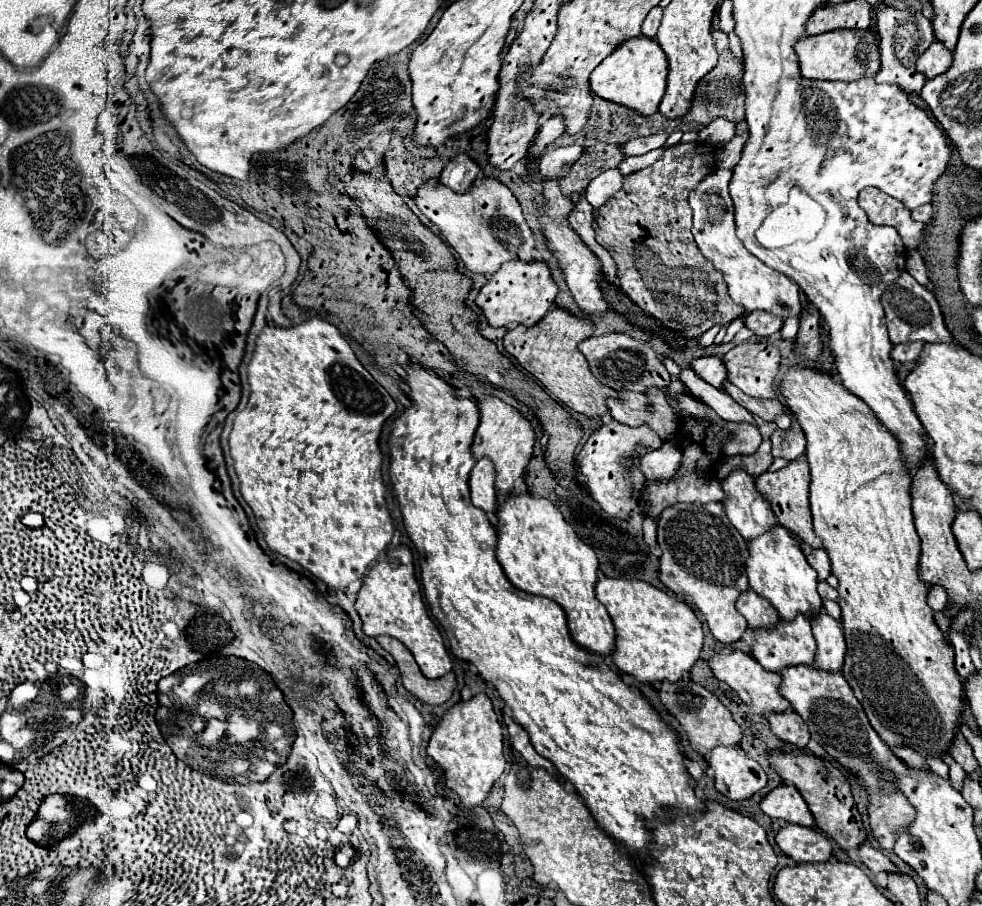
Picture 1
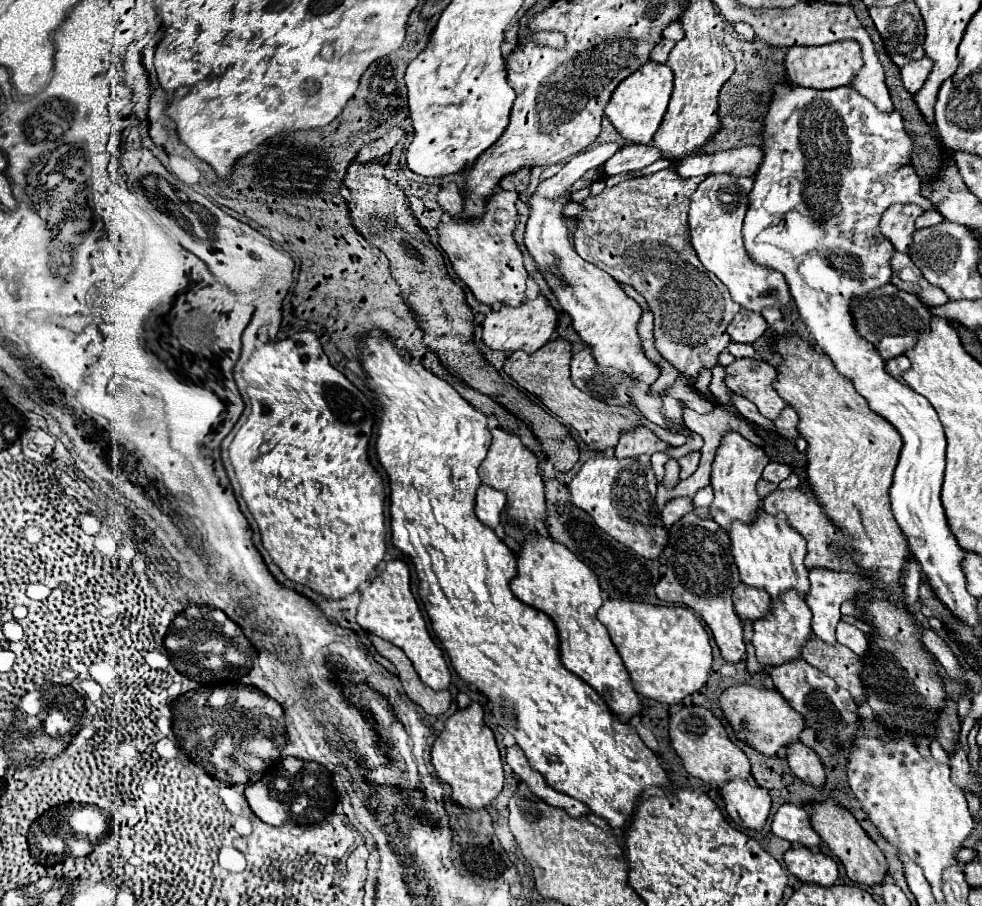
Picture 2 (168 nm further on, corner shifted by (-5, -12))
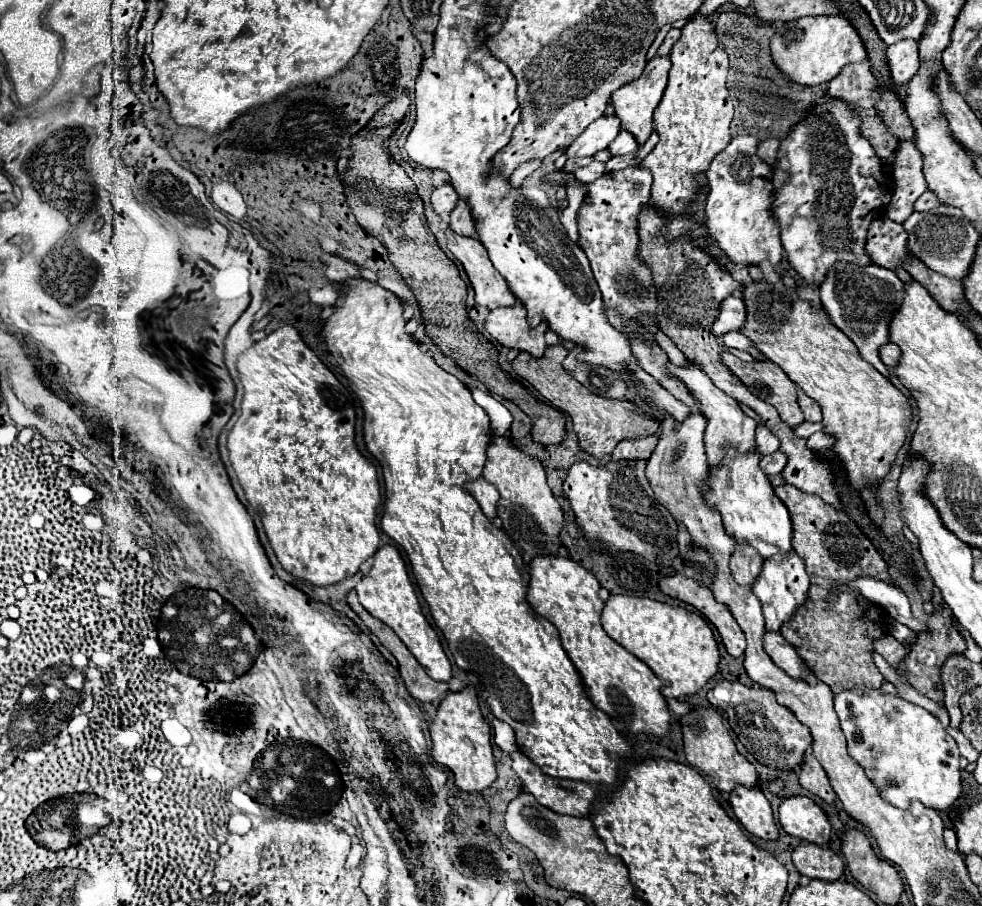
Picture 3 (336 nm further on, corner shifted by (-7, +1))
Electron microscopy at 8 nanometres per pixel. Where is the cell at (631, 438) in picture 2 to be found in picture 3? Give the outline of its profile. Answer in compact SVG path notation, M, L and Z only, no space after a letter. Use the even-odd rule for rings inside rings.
M646 436L642 440L624 440L612 452L612 460L648 460L658 444L658 436Z

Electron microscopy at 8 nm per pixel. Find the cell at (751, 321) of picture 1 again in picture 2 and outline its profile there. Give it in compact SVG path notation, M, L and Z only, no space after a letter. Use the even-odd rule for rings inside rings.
M740 311L728 327L728 335L738 343L754 343L768 331L768 323L760 313Z

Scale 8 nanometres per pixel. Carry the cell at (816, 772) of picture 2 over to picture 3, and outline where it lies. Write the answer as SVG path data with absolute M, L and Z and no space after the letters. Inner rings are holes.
M810 750L806 752L806 760L804 760L802 770L800 770L800 786L806 788L808 792L820 796L826 804L836 804L836 802L838 802L838 796L836 796L836 792L832 790L830 780L828 780L828 776L826 776L824 768L822 768L820 762L812 756Z

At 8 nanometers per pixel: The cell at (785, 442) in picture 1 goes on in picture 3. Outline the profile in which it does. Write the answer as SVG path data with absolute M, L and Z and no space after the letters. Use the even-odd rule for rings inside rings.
M778 450L778 452L774 452L774 454L762 456L762 460L760 460L760 468L762 468L768 476L772 476L772 474L780 474L780 472L784 470L786 462L788 462L788 458Z

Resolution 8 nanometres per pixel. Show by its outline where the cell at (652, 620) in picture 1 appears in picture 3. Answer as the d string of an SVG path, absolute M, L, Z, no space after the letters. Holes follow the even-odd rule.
M610 596L602 624L610 638L640 658L664 682L662 694L666 698L684 698L698 692L718 672L718 644L706 620L682 606L662 604L650 598Z

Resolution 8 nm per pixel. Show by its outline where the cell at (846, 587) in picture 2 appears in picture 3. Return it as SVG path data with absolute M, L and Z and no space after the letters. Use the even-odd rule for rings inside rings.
M856 578L848 586L858 588L864 597L870 598L874 604L880 604L896 622L908 626L912 632L916 632L916 634L928 632L928 626L912 616L906 594L902 590L898 590L896 586L874 580L874 578Z

